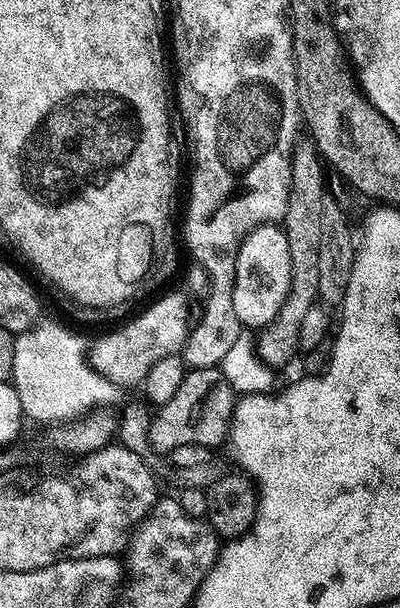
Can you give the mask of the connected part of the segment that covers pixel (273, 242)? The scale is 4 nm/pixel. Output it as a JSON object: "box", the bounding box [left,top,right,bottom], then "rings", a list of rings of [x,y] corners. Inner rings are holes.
{"box":[233,224,291,328],"rings":[[[277,224],[254,226],[241,241],[235,260],[233,299],[235,316],[239,316],[242,327],[260,328],[267,325],[283,308],[287,292],[291,288],[291,251],[287,249],[287,236]]]}

